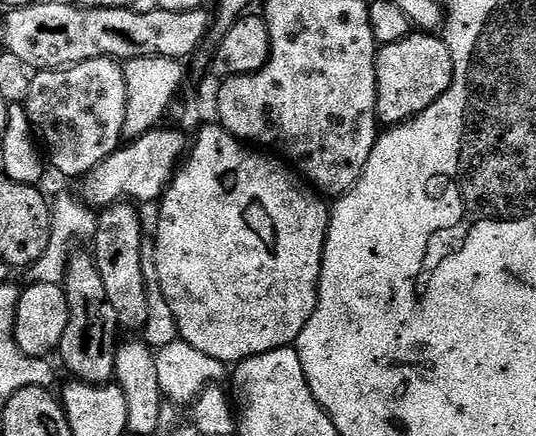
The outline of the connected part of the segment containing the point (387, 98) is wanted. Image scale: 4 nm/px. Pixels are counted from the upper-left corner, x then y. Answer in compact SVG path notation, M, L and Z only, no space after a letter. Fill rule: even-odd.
M412 31L398 43L379 46L376 54L378 103L376 120L381 126L391 127L417 117L452 86L454 63L443 36L428 31Z

